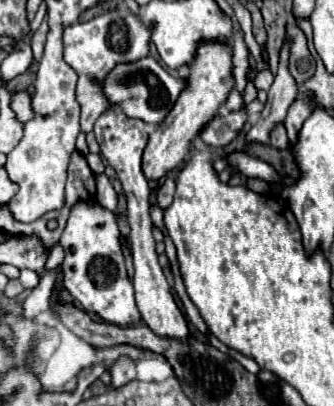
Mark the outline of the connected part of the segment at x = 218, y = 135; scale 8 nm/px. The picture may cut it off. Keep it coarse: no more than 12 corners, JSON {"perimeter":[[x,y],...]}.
{"perimeter":[[247,110],[215,116],[199,134],[211,148],[229,146]]}

